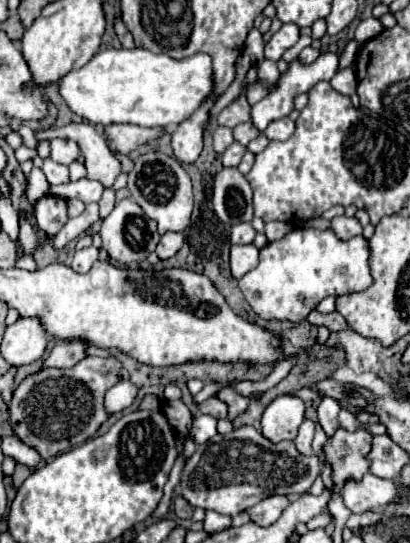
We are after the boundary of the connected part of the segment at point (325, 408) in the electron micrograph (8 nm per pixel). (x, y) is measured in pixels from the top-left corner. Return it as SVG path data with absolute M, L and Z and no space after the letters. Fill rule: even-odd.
M324 395L322 397L322 403L318 405L318 421L320 421L320 425L324 427L324 431L326 431L326 435L330 437L334 431L336 431L336 427L338 427L338 413L340 413L340 403L336 401L336 399L332 399L332 397L328 397L328 395Z

